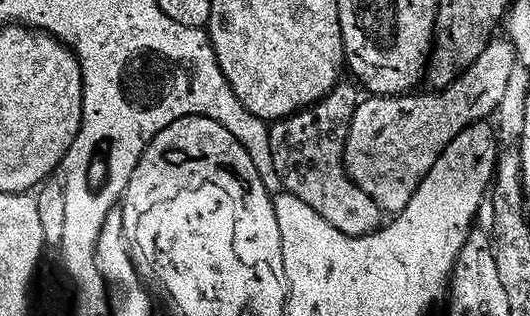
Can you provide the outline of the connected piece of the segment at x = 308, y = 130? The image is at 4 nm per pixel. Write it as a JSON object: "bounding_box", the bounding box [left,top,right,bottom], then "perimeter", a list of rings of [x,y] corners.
{"bounding_box":[271,80,385,238],"perimeter":[[[347,80],[340,81],[316,106],[274,123],[271,126],[271,147],[280,187],[286,193],[297,196],[297,200],[305,200],[305,204],[309,204],[317,216],[329,220],[337,232],[360,238],[380,230],[385,214],[372,198],[357,188],[343,165],[349,128],[361,101],[360,91],[352,86]]]}

